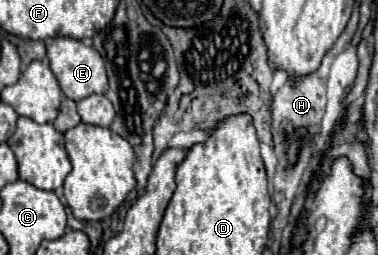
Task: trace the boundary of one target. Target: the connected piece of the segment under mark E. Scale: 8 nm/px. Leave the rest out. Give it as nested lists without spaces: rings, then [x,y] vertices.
[[[55,37],[47,47],[47,57],[51,61],[51,71],[59,81],[65,97],[73,101],[81,101],[93,93],[105,93],[108,89],[108,77],[105,63],[101,55],[87,43],[71,39],[71,37]]]

